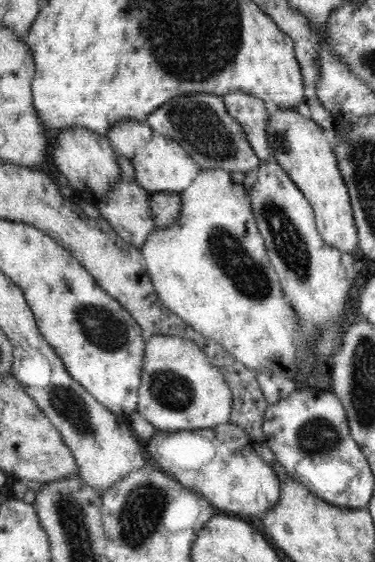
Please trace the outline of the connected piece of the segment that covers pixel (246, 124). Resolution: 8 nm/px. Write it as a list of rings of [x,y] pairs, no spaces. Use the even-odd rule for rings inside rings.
[[[229,92],[223,96],[227,113],[245,130],[247,140],[261,161],[273,160],[273,150],[267,140],[267,119],[271,117],[265,102],[258,97]]]

